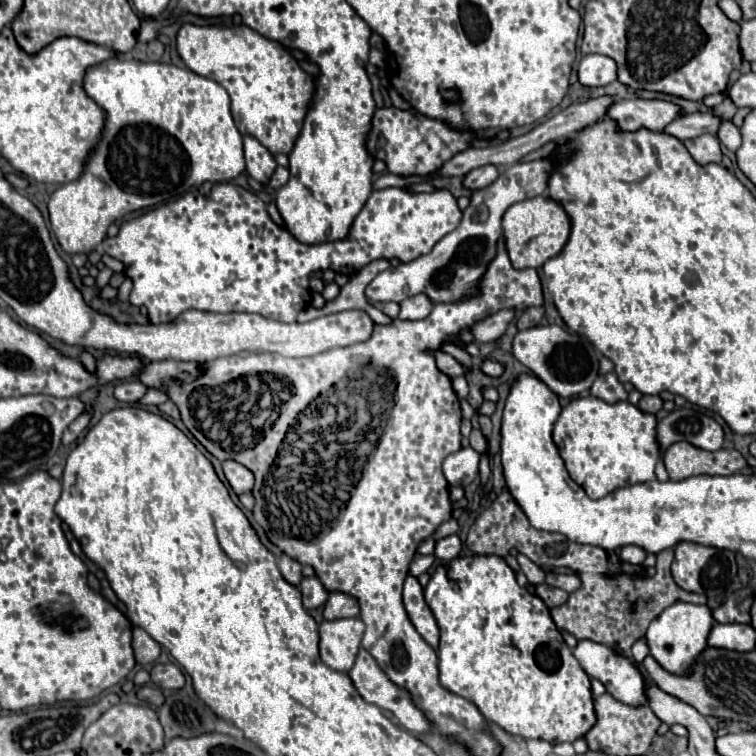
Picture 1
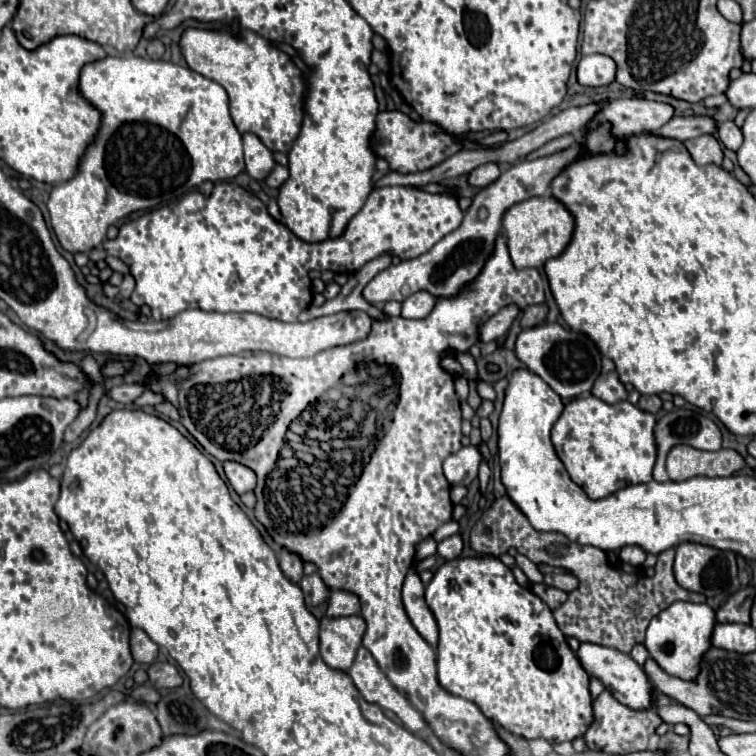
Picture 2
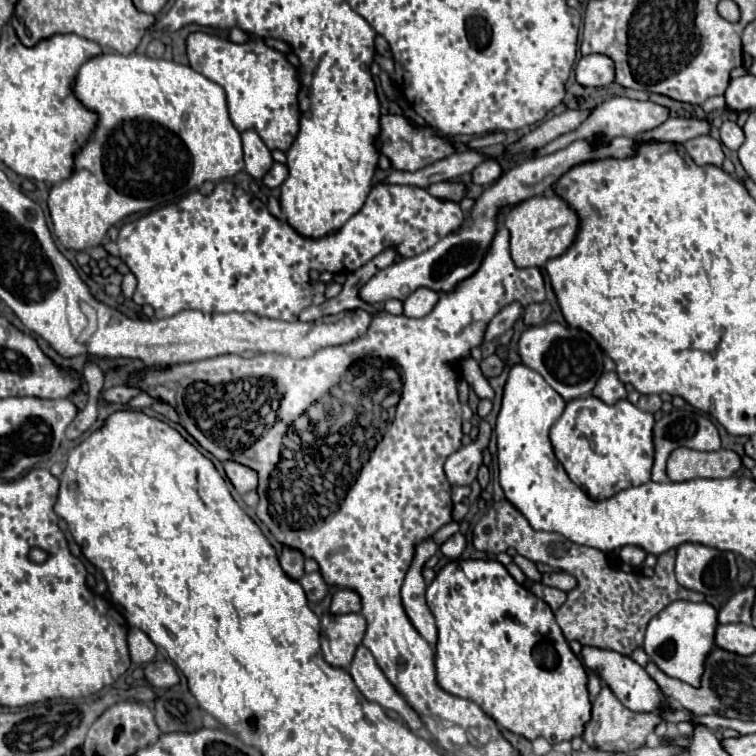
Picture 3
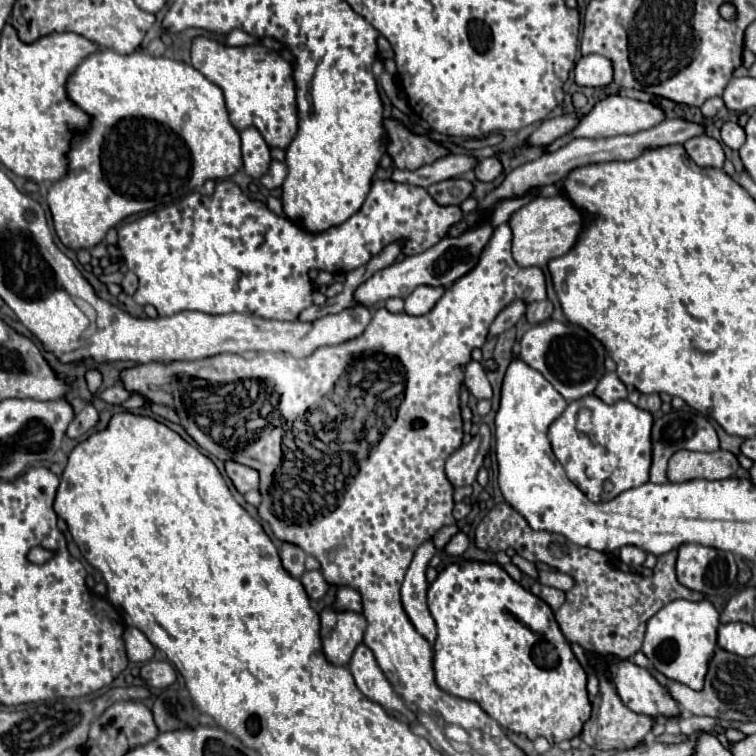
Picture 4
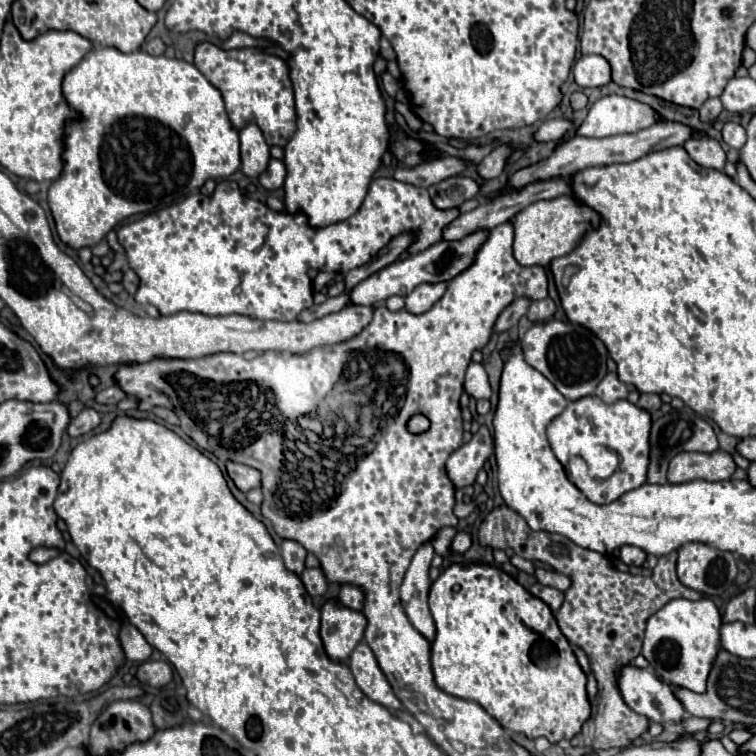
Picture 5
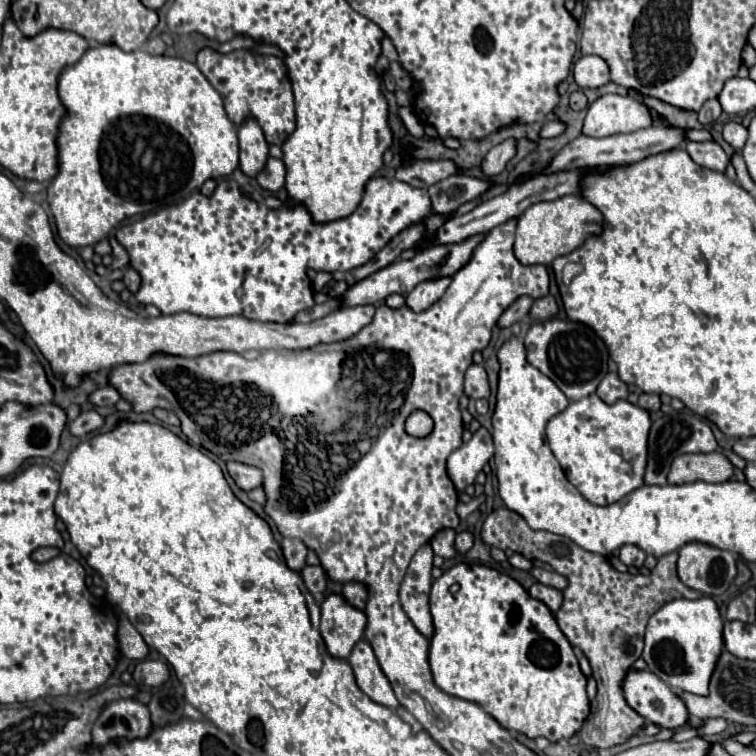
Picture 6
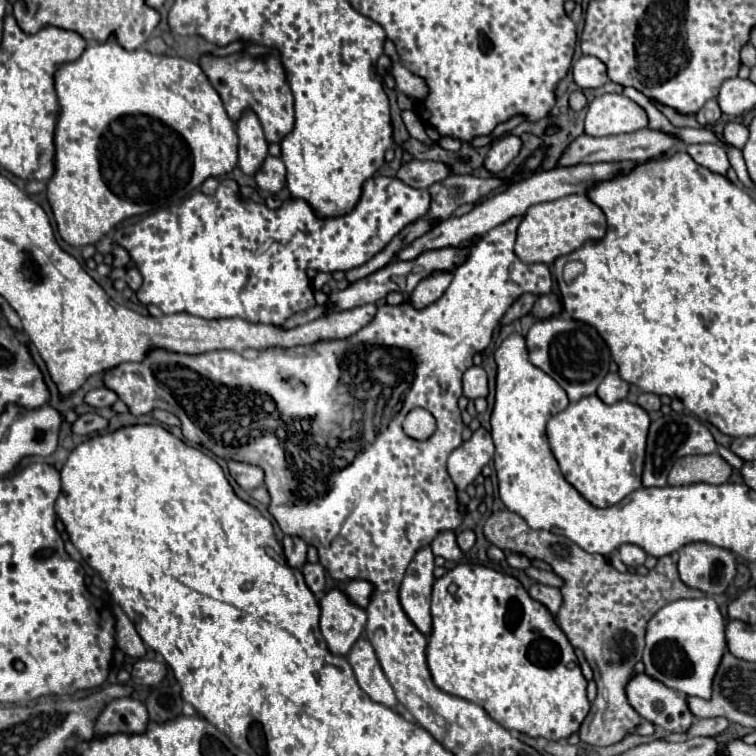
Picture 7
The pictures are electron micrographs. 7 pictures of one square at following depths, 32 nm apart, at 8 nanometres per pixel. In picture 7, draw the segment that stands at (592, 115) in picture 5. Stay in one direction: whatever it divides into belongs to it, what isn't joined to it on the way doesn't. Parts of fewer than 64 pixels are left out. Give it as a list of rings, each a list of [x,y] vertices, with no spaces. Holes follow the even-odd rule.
[[[602,94],[588,104],[586,134],[614,136],[648,126],[646,112],[624,94]]]

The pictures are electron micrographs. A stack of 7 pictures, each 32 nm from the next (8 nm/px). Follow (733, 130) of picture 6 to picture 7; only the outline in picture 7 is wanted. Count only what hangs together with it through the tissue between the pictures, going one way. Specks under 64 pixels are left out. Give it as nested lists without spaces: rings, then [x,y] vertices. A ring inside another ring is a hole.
[[[728,122],[724,128],[724,140],[736,148],[744,148],[748,140],[748,128],[740,122]]]

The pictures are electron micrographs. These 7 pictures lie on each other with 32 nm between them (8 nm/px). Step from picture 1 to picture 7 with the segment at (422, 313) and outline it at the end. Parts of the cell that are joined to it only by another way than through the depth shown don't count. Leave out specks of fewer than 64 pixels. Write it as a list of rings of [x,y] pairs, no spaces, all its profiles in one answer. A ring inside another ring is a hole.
[[[454,270],[452,272],[434,272],[432,276],[424,278],[410,294],[410,304],[414,308],[424,308],[436,302],[444,294],[448,284],[452,282],[452,276],[454,276]]]

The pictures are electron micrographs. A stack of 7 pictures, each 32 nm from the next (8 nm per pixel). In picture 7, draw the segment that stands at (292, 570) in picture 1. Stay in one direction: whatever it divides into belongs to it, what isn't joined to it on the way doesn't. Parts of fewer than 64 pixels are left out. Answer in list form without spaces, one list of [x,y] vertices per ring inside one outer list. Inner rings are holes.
[[[284,536],[282,546],[284,546],[284,554],[288,558],[288,564],[292,568],[302,568],[306,562],[308,544],[300,536]]]

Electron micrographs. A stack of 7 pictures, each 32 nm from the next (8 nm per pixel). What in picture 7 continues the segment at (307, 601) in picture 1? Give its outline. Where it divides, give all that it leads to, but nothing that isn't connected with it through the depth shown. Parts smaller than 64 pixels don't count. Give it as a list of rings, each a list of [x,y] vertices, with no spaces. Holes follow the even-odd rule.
[[[306,562],[306,564],[302,566],[302,574],[304,574],[304,578],[306,578],[308,588],[310,588],[314,594],[324,592],[326,572],[324,572],[324,568],[322,568],[320,564],[310,564],[310,562]]]

